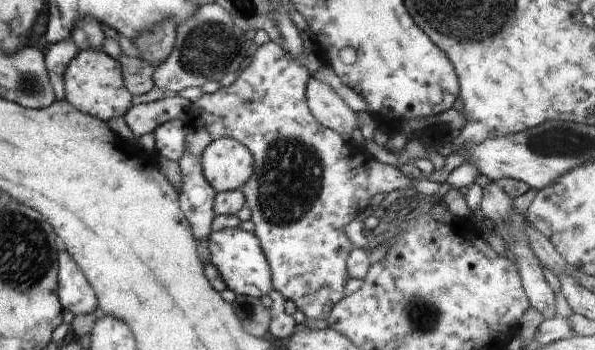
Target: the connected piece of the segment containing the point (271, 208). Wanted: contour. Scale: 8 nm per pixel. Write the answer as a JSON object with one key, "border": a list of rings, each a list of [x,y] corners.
{"border":[[[273,41],[253,48],[249,66],[239,73],[231,85],[217,89],[215,93],[204,93],[191,104],[191,109],[201,115],[203,127],[213,140],[231,137],[242,143],[254,157],[254,174],[241,187],[245,206],[251,210],[251,221],[255,225],[255,237],[261,243],[263,255],[270,267],[273,289],[279,291],[286,300],[293,301],[297,309],[303,311],[306,319],[327,319],[331,309],[341,301],[344,288],[349,281],[346,259],[355,247],[347,235],[345,227],[368,206],[377,193],[391,193],[395,189],[419,191],[425,198],[437,193],[440,185],[429,180],[414,180],[405,176],[399,168],[365,160],[363,150],[345,142],[337,133],[323,127],[307,107],[306,86],[312,76],[306,64],[293,59],[282,47]]]}

